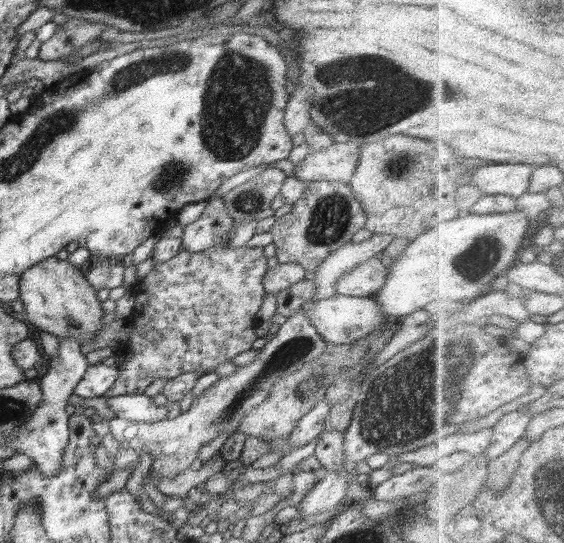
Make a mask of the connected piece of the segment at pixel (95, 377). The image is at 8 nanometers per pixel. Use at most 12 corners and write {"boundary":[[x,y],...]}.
{"boundary":[[90,365],[74,394],[103,397],[115,384],[118,367]]}

